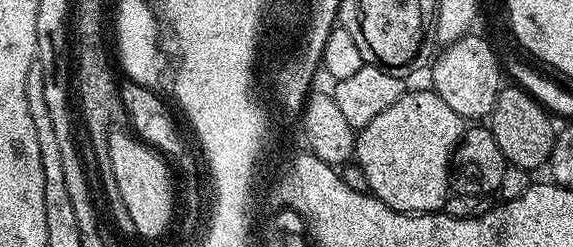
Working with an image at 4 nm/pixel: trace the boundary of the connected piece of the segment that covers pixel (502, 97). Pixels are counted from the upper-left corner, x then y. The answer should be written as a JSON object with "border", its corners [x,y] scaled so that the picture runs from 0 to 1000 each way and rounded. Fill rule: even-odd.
{"border":[[[902,348],[874,352],[869,397],[859,433],[855,514],[862,543],[862,575],[869,575],[869,607],[876,607],[880,644],[895,680],[948,684],[963,628],[963,583],[972,538],[963,534],[965,474],[948,425]]]}

